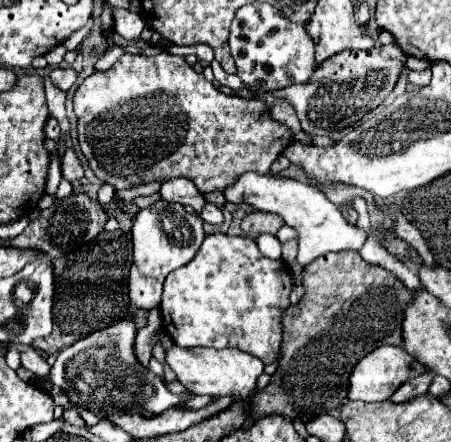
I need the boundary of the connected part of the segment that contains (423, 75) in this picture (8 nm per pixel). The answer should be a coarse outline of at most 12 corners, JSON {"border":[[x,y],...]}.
{"border":[[430,69],[410,71],[408,81],[422,87],[430,83]]}

